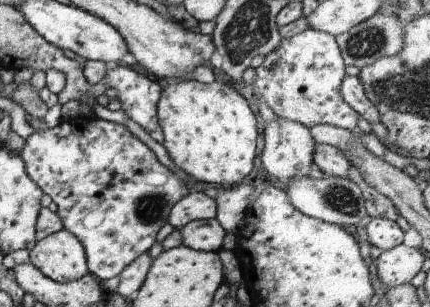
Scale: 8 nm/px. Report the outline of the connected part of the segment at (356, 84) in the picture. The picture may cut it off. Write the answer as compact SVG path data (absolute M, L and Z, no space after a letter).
M346 75L341 82L341 96L347 104L358 112L367 122L377 124L380 122L380 114L377 107L367 98L363 83L359 77Z

